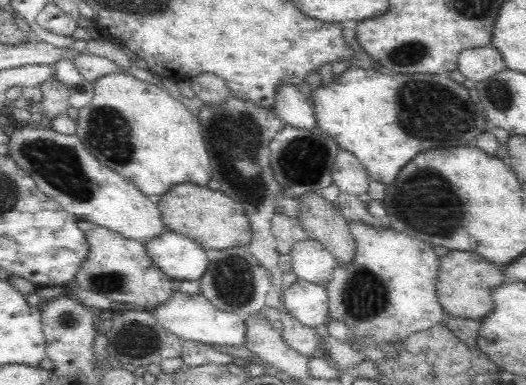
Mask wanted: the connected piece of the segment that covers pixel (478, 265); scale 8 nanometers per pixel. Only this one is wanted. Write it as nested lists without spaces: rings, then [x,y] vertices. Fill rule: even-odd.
[[[451,249],[439,258],[439,269],[435,283],[437,300],[445,312],[455,317],[481,319],[493,309],[491,291],[507,282],[498,265],[488,262],[478,253]]]

